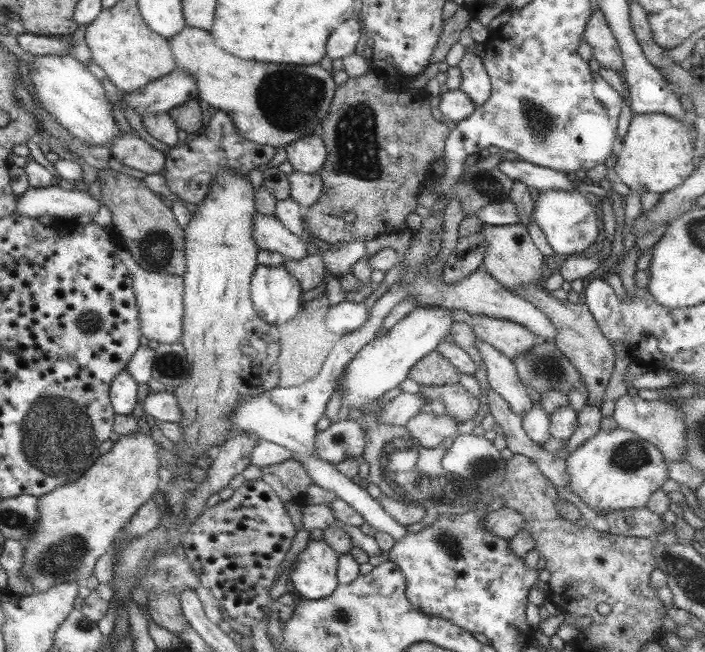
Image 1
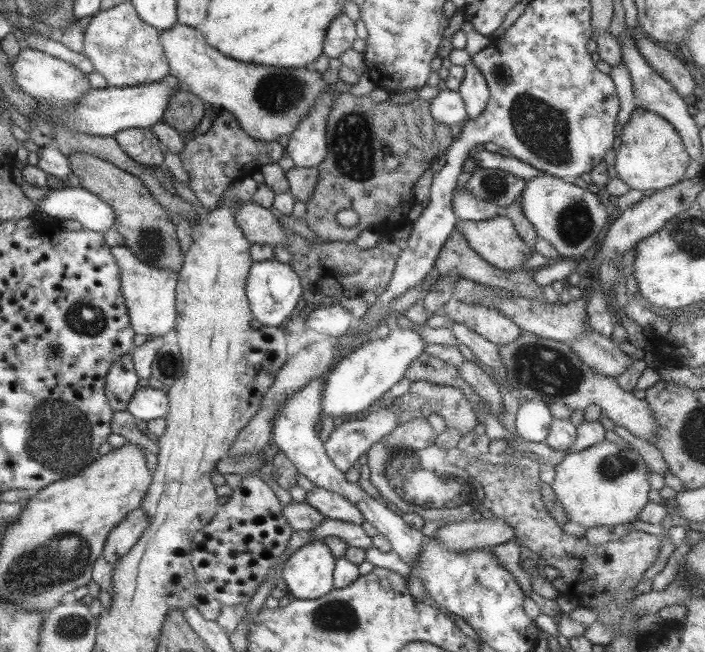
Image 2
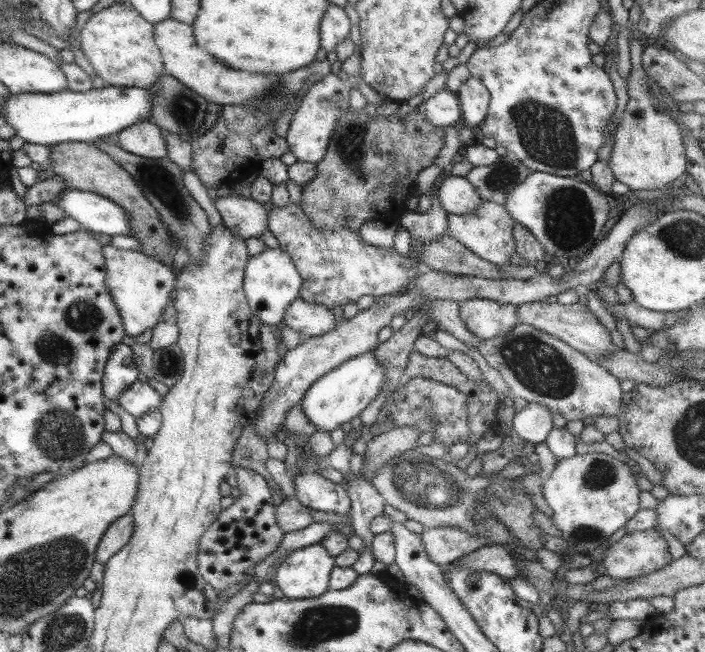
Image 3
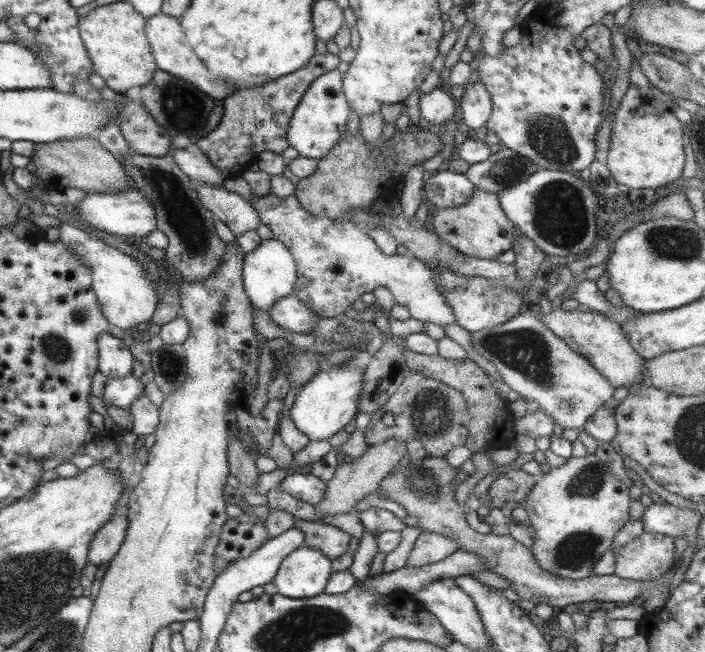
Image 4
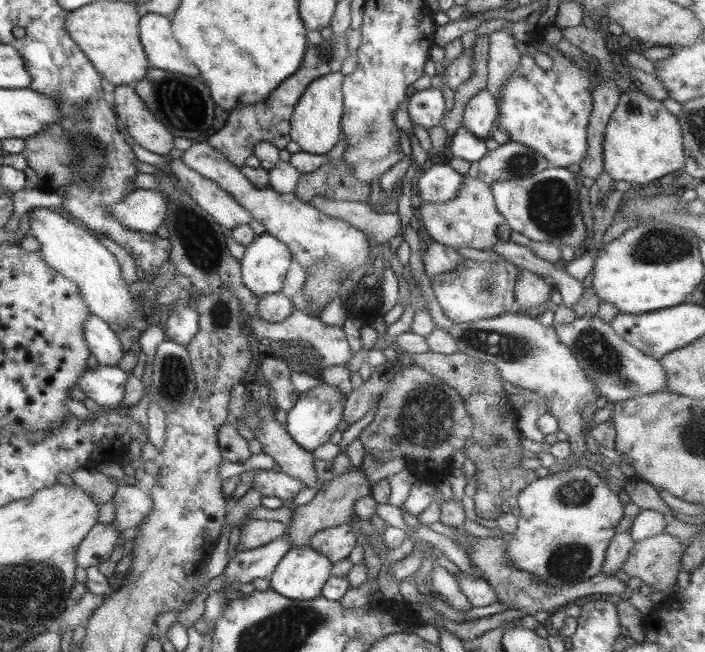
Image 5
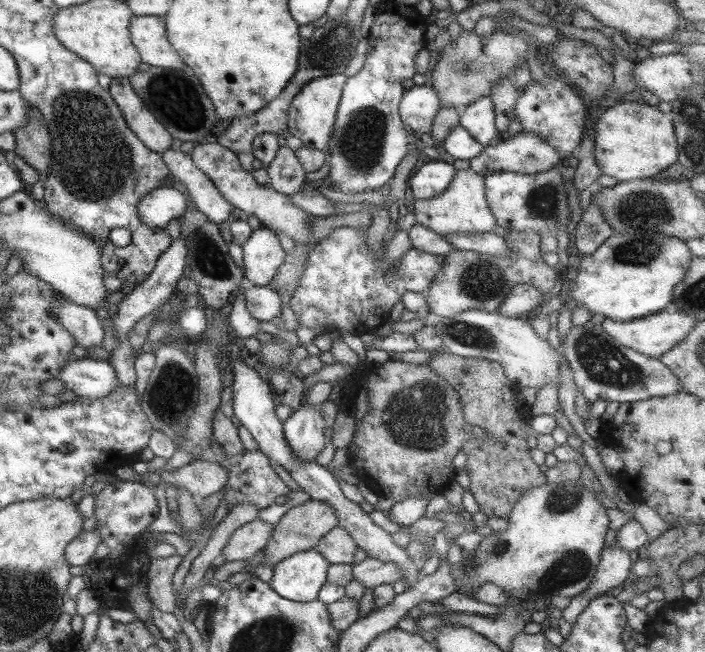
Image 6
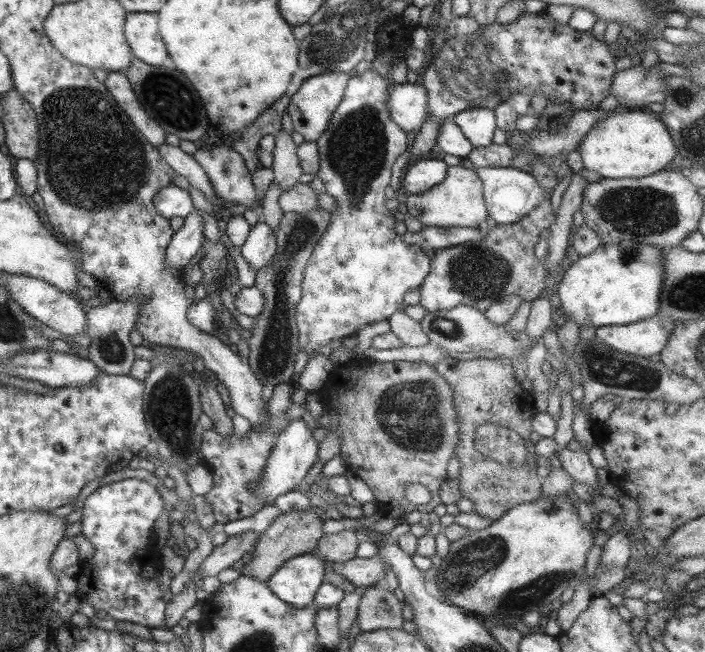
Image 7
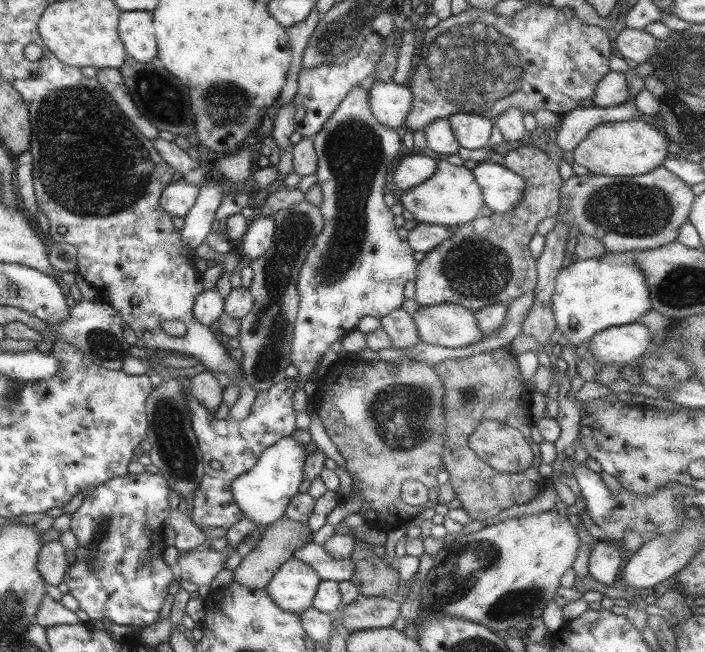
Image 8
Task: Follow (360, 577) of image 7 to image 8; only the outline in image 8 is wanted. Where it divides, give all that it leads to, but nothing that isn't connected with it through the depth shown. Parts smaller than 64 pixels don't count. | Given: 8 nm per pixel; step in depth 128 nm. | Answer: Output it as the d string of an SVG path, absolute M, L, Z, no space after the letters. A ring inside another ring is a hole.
M306 542L292 554L292 558L305 563L321 581L348 581L355 572L355 565L350 559L334 560L325 549L313 543Z

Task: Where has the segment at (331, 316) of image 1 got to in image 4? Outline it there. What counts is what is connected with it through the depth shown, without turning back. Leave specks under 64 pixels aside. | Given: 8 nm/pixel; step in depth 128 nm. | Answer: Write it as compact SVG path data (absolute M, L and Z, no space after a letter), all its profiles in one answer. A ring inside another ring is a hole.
M292 294L274 300L267 313L279 328L303 334L311 334L319 318Z

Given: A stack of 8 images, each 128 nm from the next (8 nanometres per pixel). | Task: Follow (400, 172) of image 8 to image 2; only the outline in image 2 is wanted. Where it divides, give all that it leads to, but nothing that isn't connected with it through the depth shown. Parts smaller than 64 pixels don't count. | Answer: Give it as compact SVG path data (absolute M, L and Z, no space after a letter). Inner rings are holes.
M457 186L454 188L451 204L452 213L464 221L482 221L502 211L492 202L481 200L473 196L467 189Z

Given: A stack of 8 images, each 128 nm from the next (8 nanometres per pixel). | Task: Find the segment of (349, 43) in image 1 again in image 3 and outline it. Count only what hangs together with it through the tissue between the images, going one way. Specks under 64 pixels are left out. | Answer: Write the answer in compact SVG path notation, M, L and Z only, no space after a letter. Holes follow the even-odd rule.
M329 3L319 22L320 46L325 49L325 52L333 51L335 45L348 37L350 26L344 10Z

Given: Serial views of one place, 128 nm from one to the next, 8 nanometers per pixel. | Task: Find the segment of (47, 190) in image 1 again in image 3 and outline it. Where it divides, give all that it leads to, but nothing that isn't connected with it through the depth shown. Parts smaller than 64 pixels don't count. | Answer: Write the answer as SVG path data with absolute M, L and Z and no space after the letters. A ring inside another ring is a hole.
M65 189L54 204L61 207L67 217L76 220L81 230L107 236L130 236L128 214L116 202L89 191Z

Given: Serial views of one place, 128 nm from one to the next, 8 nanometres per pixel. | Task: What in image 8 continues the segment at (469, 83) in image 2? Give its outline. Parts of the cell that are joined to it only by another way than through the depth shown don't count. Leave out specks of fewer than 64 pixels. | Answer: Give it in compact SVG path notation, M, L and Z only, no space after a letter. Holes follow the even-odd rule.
M455 113L445 118L451 127L456 143L467 150L479 150L488 146L491 118L475 114Z

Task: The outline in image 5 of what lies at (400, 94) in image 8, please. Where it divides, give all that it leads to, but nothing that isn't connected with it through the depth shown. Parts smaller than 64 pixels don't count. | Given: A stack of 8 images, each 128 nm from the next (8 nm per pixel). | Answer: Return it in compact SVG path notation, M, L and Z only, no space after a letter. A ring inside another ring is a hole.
M441 88L417 90L407 101L407 114L410 122L423 128L433 128L440 124L445 114L445 100Z

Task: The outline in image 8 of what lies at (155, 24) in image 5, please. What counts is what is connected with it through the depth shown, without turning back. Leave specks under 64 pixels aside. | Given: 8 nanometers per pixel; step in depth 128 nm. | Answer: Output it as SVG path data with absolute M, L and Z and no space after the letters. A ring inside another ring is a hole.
M124 11L119 14L117 36L123 43L126 56L146 63L156 57L152 12Z

